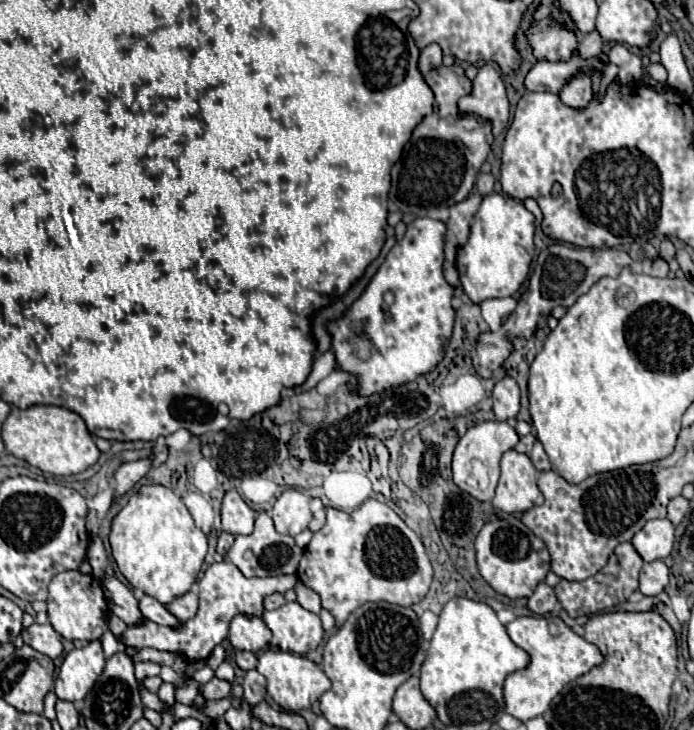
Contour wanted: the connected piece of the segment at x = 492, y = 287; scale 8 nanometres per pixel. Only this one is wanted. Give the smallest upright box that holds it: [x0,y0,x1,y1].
[457,193,535,303]

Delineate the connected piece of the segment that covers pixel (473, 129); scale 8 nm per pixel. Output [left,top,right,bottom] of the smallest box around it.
[389,65,491,215]

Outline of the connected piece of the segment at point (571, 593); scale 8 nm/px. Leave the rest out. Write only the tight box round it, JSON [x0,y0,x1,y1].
[555,543,643,619]

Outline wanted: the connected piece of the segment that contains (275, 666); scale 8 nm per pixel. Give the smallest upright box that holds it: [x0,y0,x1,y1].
[257,651,331,713]

